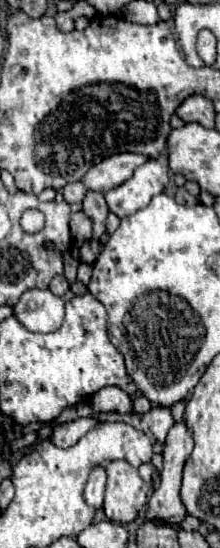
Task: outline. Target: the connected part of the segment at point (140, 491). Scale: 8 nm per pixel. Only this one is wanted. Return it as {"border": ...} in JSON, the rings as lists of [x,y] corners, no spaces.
{"border":[[[111,461],[107,467],[107,489],[103,511],[107,519],[117,523],[129,523],[145,511],[147,489],[137,469],[127,461]]]}

